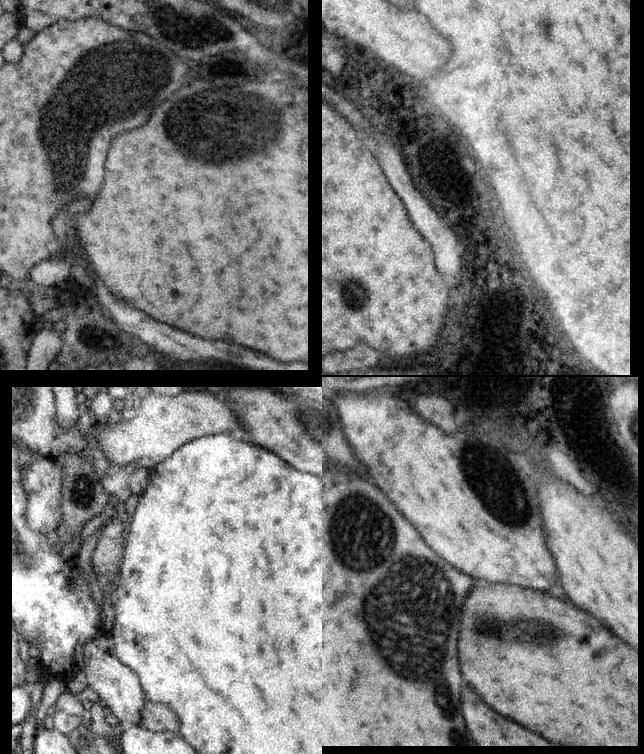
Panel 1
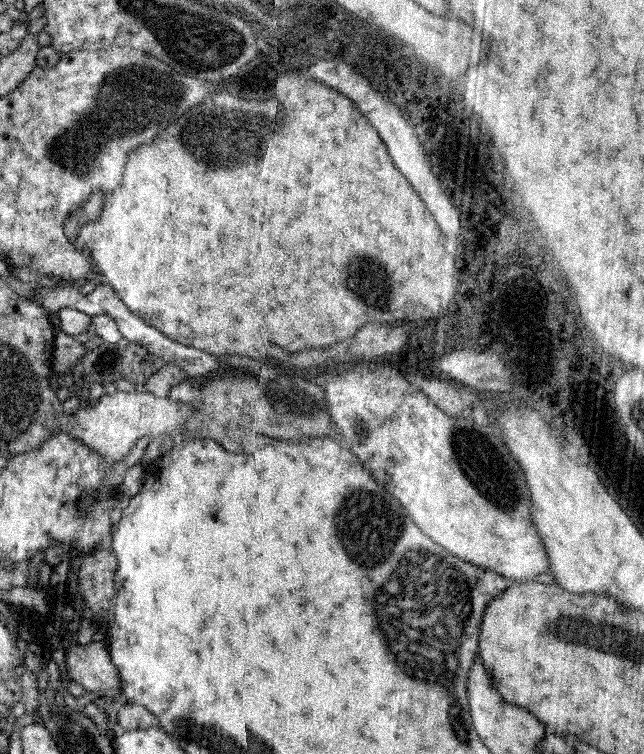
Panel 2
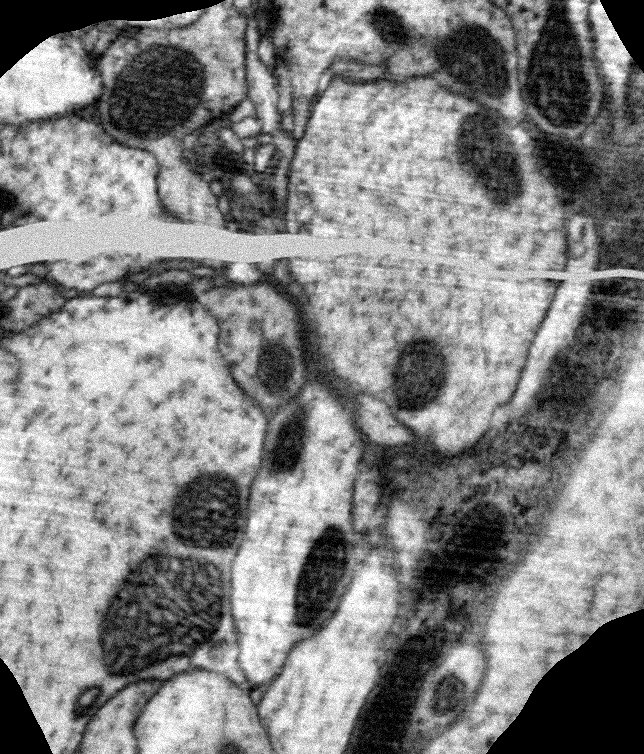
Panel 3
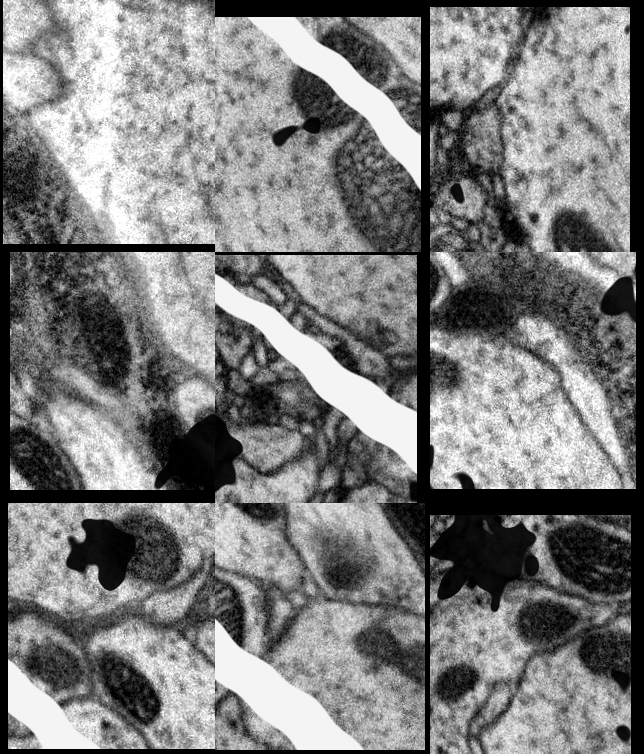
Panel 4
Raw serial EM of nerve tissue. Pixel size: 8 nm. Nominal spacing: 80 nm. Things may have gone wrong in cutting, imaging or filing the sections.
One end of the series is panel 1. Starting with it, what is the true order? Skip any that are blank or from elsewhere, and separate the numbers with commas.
1, 2, 3, 4

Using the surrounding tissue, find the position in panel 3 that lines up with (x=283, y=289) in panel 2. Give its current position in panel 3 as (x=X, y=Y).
(x=367, y=309)

